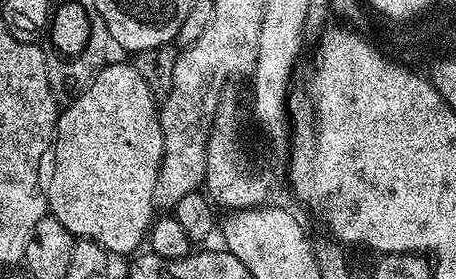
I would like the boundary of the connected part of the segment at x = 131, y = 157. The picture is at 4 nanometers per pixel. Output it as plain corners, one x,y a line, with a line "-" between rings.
113,62
104,65
95,79
62,107
53,139
55,163
45,189
50,217
61,220
76,238
88,238
101,244
111,256
131,256
144,245
157,214
155,189
163,159
163,133
157,99
151,94
149,84
141,80
141,72
137,72
133,64

